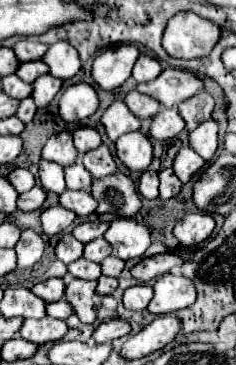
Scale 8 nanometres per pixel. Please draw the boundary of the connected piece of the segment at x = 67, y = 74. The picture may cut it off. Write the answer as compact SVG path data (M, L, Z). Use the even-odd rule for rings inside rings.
M57 41L51 45L43 57L43 61L49 65L49 73L59 79L71 79L81 69L81 59L75 47L71 47L67 41Z

